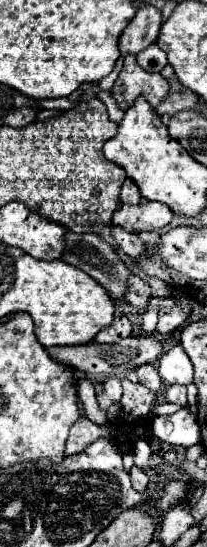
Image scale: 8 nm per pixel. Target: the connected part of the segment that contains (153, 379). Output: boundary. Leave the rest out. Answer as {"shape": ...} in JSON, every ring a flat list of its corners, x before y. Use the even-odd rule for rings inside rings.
{"shape":[[145,364,145,366,139,366,137,368,137,376,139,376,139,382,143,386,147,386,149,390,159,390,161,388,161,378,159,378,159,372,153,364]]}

